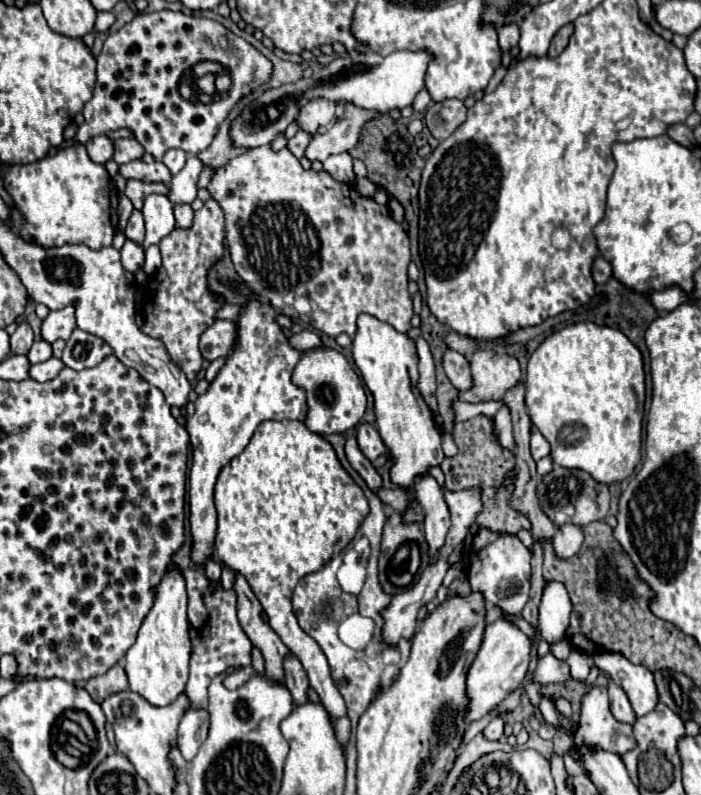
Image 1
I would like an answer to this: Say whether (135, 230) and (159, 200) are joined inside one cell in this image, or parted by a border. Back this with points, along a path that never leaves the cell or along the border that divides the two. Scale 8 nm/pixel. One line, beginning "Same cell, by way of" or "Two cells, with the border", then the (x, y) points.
Two cells, with the border (142, 210), (144, 216), (144, 223), (146, 226), (146, 234), (144, 237), (144, 242), (142, 244)

